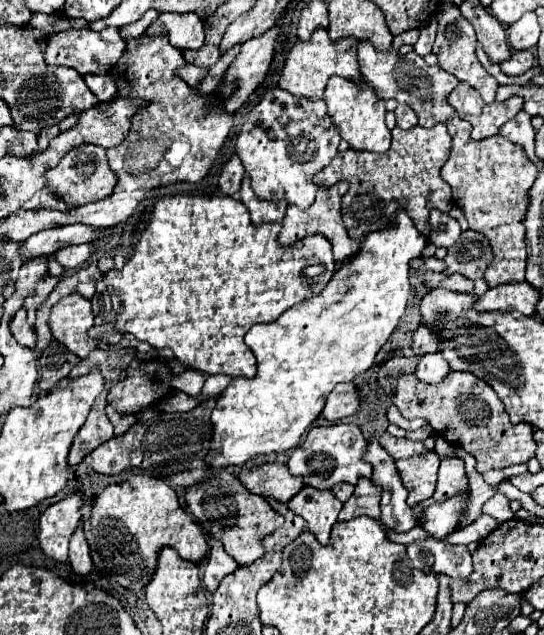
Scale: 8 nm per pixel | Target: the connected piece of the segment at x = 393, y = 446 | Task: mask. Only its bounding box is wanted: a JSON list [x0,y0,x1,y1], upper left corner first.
[379,432,439,508]

